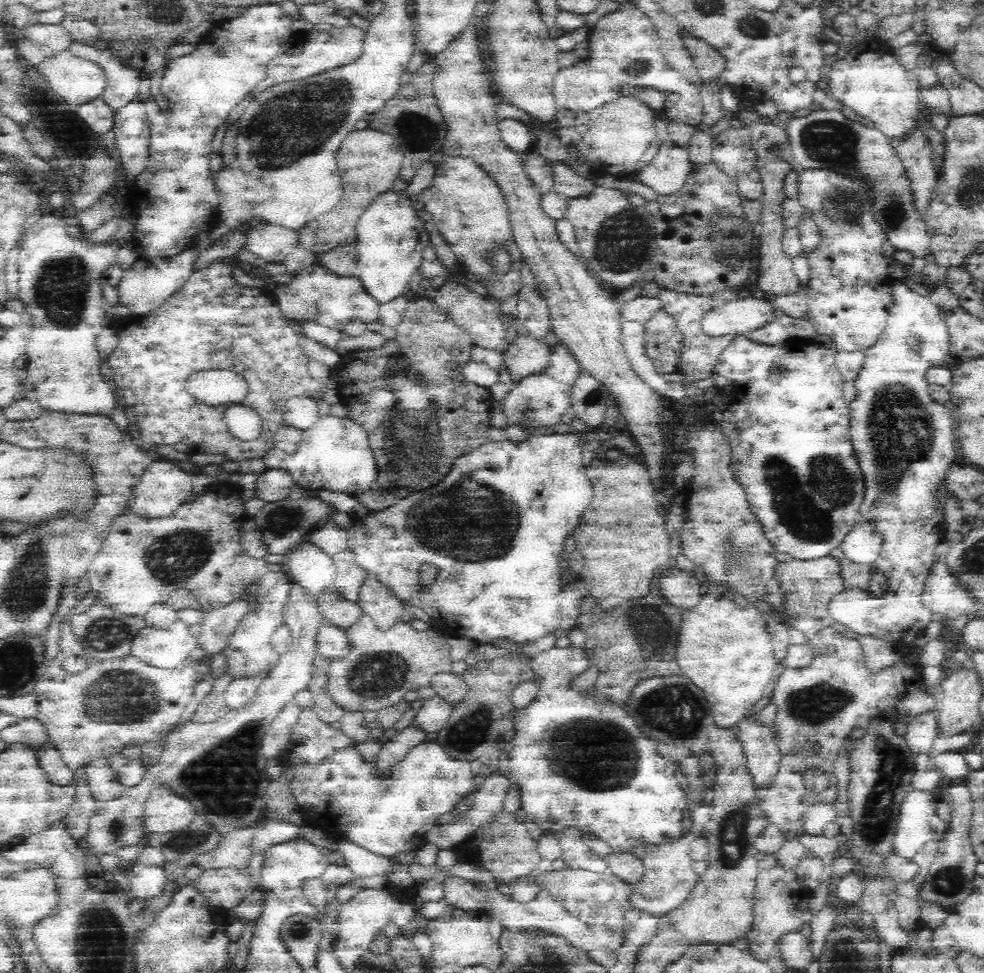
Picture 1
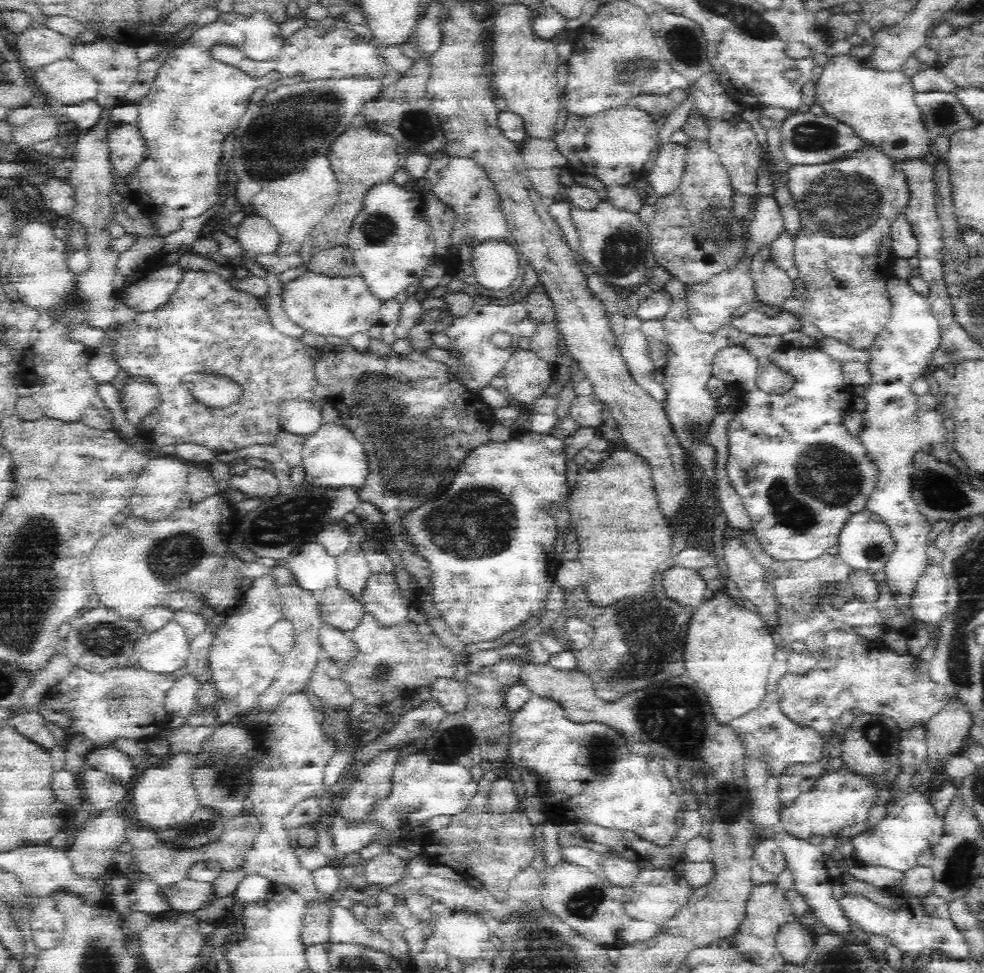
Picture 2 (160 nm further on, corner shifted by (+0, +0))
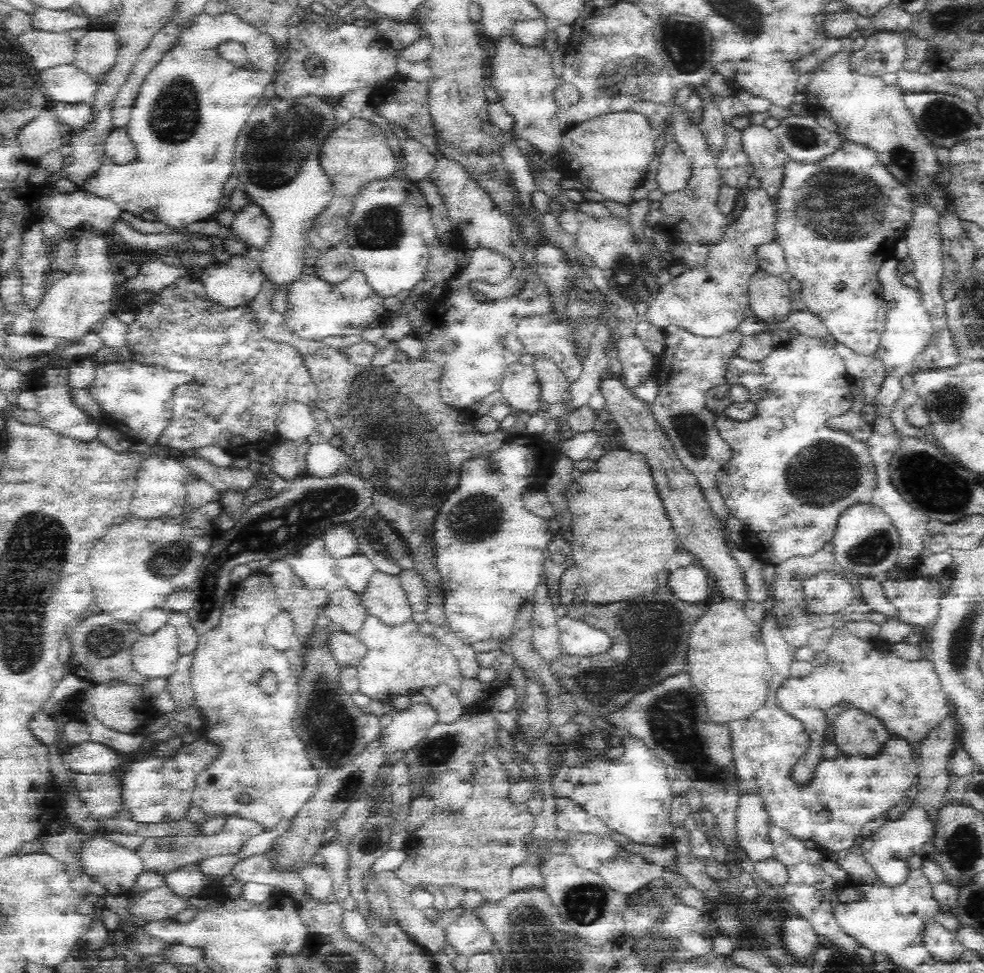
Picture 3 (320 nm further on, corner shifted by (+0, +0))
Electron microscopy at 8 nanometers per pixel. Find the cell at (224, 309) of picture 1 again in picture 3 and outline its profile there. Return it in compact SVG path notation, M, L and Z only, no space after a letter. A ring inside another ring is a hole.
M188 272L186 275L180 275L168 288L164 288L158 294L152 295L151 304L140 307L140 311L135 314L135 320L127 325L126 342L130 357L134 362L143 364L144 366L153 366L154 368L170 370L172 372L184 372L193 377L190 383L186 383L176 387L172 393L173 411L166 428L161 434L159 445L169 446L174 450L189 452L192 448L204 448L204 446L218 446L226 451L233 459L246 456L251 450L263 453L272 446L279 443L282 438L276 430L277 414L287 402L303 402L313 406L317 395L317 386L314 384L312 375L308 367L306 367L305 358L298 351L297 347L290 343L274 342L273 339L266 338L262 334L261 326L258 325L257 318L250 308L249 304L236 307L224 307L218 302L213 302L206 295L206 290L202 279L197 272Z

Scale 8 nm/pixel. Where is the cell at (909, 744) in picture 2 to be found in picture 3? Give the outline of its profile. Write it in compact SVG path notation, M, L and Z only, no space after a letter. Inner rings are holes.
M766 611L763 620L764 622L760 624L762 639L767 662L772 668L772 680L769 684L766 703L748 718L727 723L732 735L733 761L739 780L737 786L740 787L741 793L744 791L760 793L772 825L788 830L794 838L812 840L818 845L818 848L832 850L838 855L841 850L854 846L854 841L860 836L864 824L880 818L888 808L896 806L904 798L906 790L917 781L920 765L919 749L905 738L892 736L878 756L872 756L872 758L848 756L843 752L835 759L822 760L808 784L798 786L790 781L790 774L796 762L808 752L810 746L810 737L803 724L780 709L776 701L776 692L782 682L789 677L796 651L786 643L772 611Z

